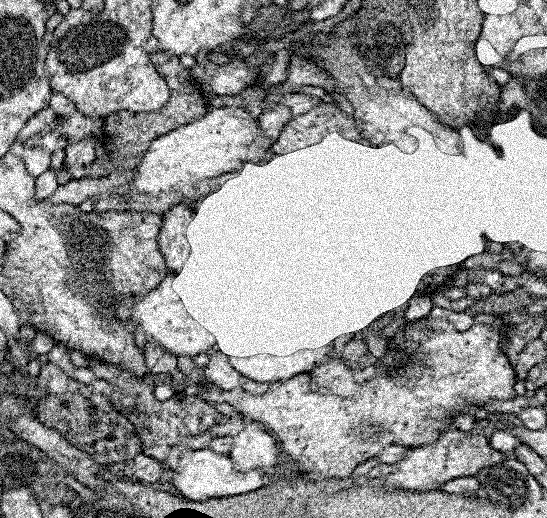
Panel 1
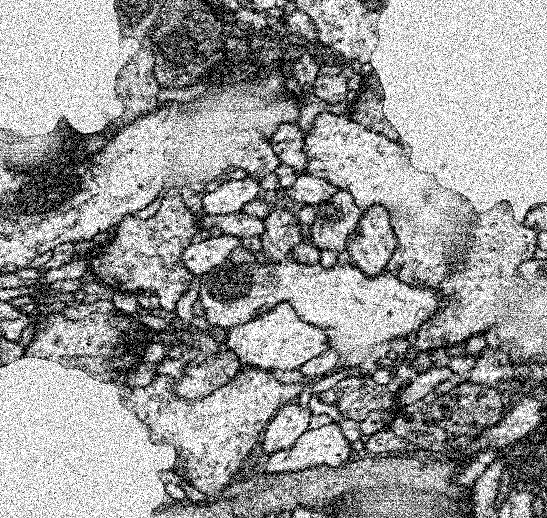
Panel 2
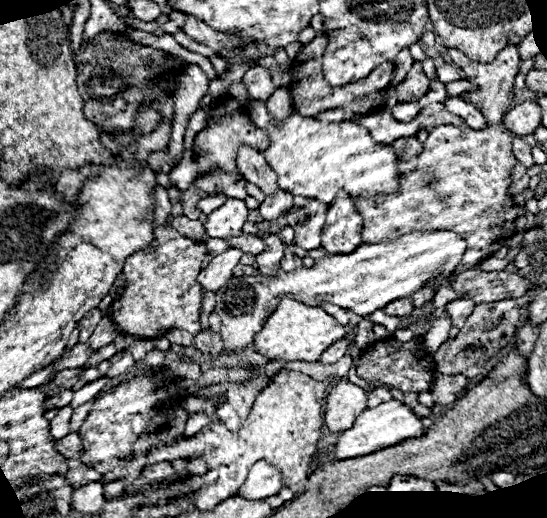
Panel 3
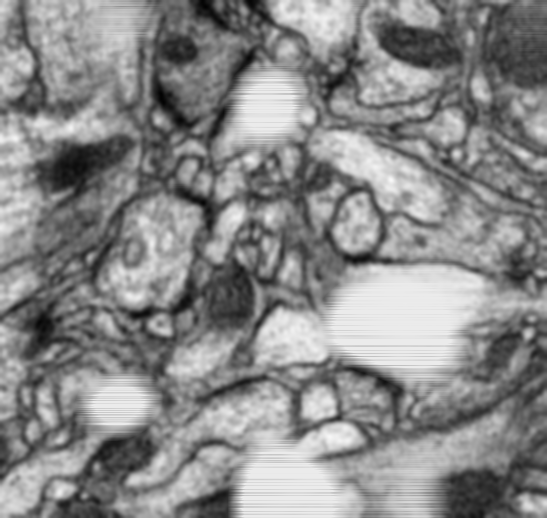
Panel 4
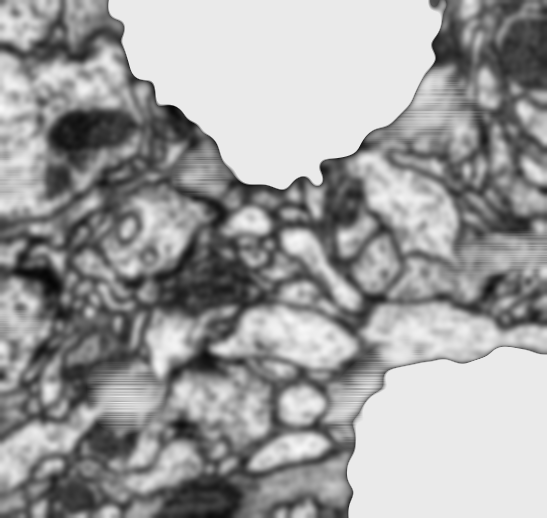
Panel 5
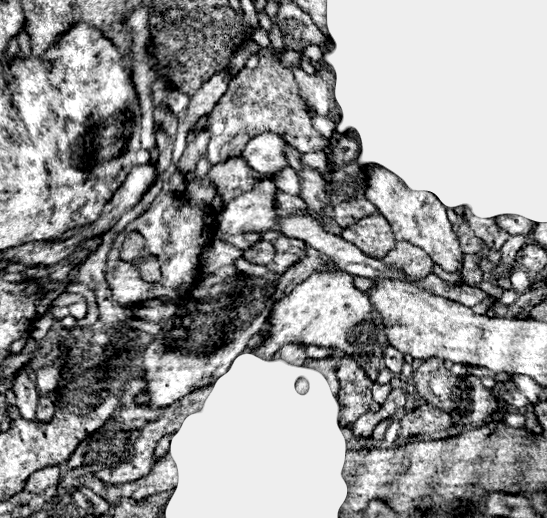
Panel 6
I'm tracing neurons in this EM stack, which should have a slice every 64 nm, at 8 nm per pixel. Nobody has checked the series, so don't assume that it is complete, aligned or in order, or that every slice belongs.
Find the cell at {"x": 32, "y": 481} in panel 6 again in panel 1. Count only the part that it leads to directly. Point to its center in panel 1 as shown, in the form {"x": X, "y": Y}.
{"x": 502, "y": 440}

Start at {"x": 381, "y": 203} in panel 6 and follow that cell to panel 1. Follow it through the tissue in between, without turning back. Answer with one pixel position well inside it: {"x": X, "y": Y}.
{"x": 226, "y": 141}

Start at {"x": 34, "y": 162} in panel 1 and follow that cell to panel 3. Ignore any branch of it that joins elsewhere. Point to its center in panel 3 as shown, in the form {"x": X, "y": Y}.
{"x": 454, "y": 89}

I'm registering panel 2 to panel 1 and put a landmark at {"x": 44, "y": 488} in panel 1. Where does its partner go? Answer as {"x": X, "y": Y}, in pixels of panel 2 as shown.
{"x": 496, "y": 488}

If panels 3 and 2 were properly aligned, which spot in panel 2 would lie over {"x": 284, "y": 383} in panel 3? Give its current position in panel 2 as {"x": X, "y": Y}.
{"x": 246, "y": 381}

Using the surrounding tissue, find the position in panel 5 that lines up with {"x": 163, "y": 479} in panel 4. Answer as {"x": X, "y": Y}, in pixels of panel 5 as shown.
{"x": 144, "y": 462}

